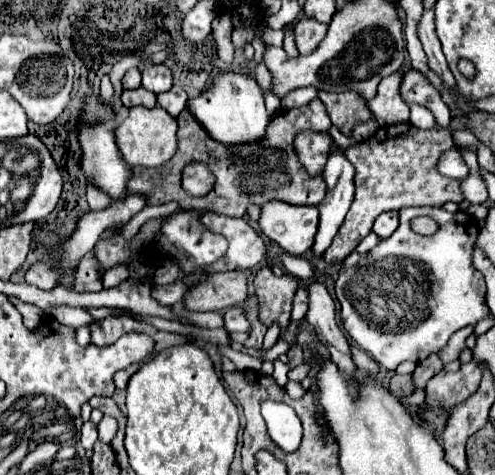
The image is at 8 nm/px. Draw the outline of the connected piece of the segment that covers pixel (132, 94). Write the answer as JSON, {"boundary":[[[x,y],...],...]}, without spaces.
{"boundary":[[[139,87],[139,89],[127,89],[123,91],[121,95],[121,101],[123,105],[129,109],[129,107],[135,107],[135,105],[143,105],[143,107],[155,107],[157,105],[157,99],[155,99],[155,93]]]}

